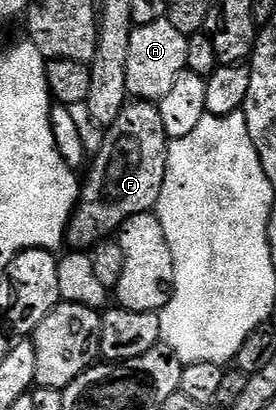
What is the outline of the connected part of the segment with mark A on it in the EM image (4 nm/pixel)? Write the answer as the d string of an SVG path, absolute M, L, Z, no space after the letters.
M158 19L149 25L141 25L132 30L129 37L129 57L125 61L125 77L127 78L127 94L139 101L158 101L173 89L177 77L187 70L187 41L188 36L171 24L167 19Z

